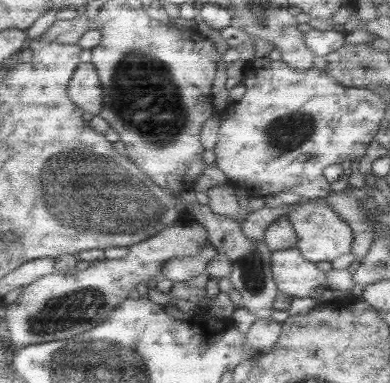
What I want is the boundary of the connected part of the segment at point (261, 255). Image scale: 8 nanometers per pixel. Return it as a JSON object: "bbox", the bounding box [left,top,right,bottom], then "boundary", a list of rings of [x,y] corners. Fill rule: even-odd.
{"bbox":[193,204,279,320],"boundary":[[[195,204],[193,206],[193,216],[195,216],[195,222],[199,222],[201,218],[201,224],[207,228],[209,232],[209,242],[219,250],[219,254],[225,254],[233,260],[233,274],[229,276],[235,290],[241,294],[243,298],[243,308],[249,310],[257,320],[269,320],[271,314],[275,312],[273,304],[275,304],[275,298],[279,292],[279,286],[273,278],[273,250],[269,248],[269,244],[265,240],[253,240],[253,238],[247,238],[245,232],[243,232],[243,224],[235,218],[229,218],[229,216],[217,216],[211,206],[201,206]]]}

